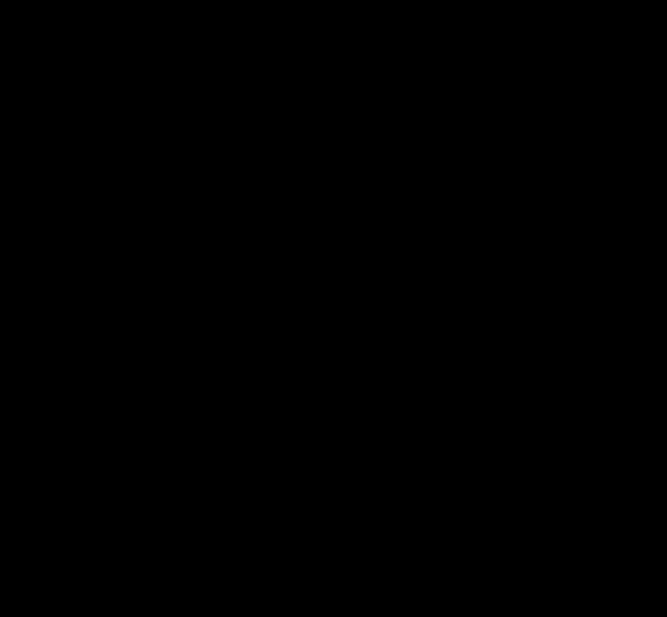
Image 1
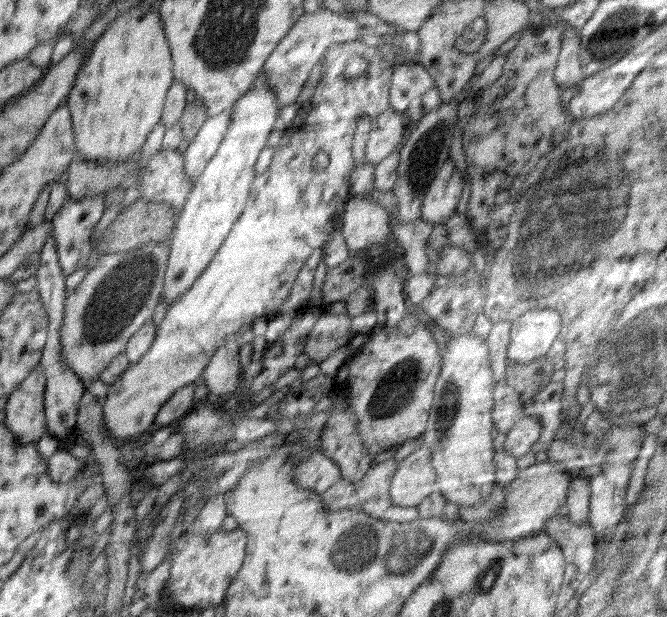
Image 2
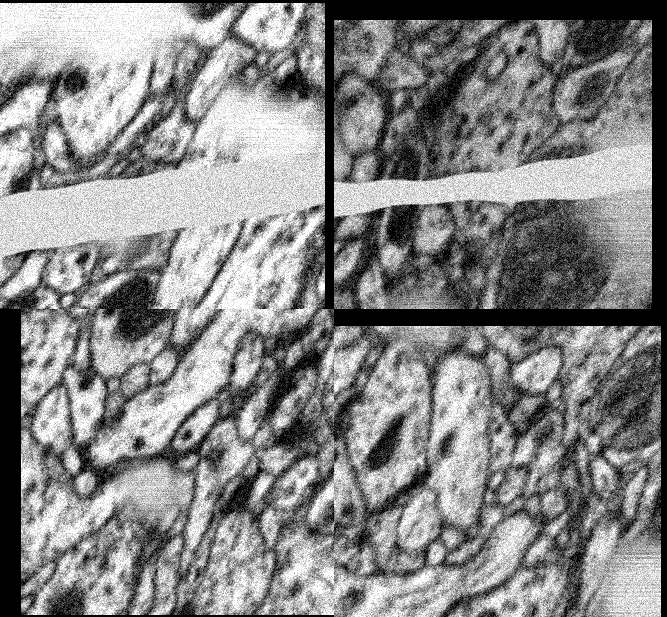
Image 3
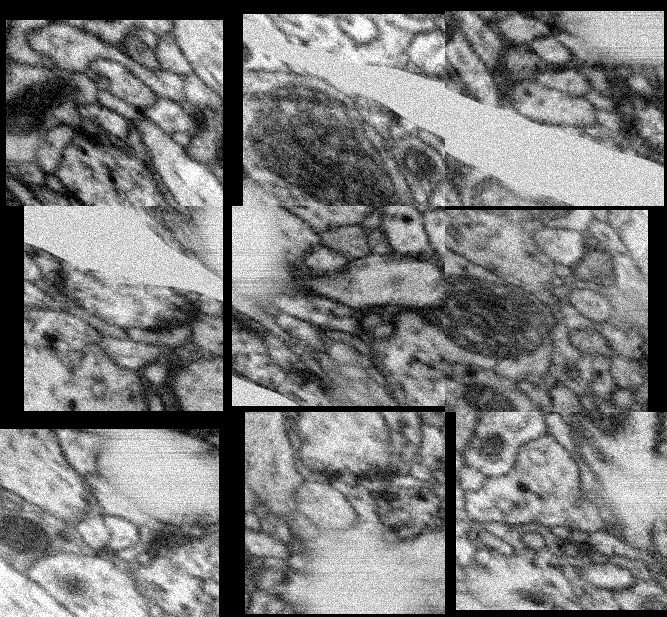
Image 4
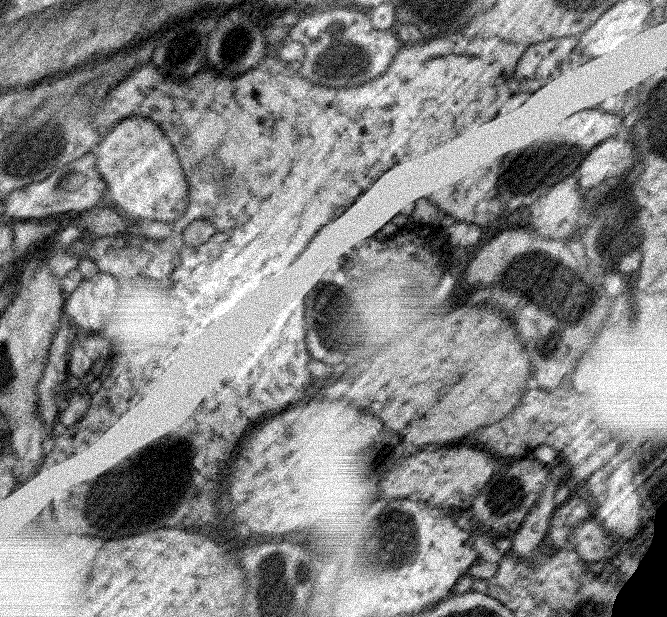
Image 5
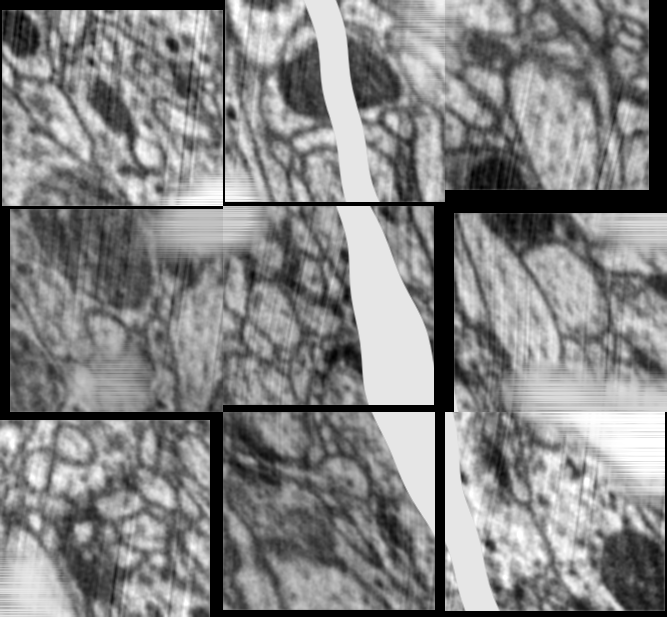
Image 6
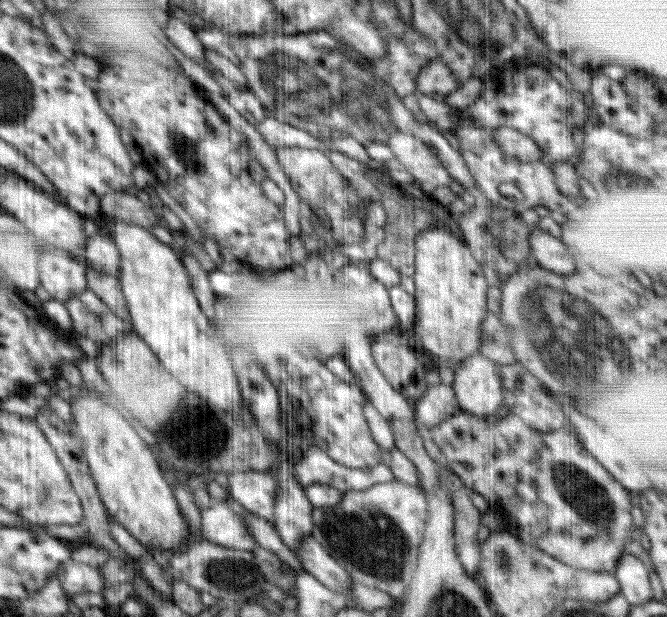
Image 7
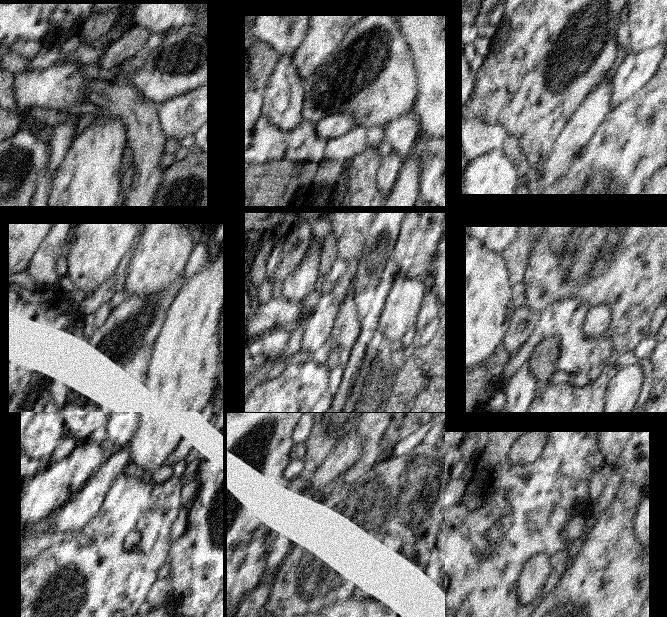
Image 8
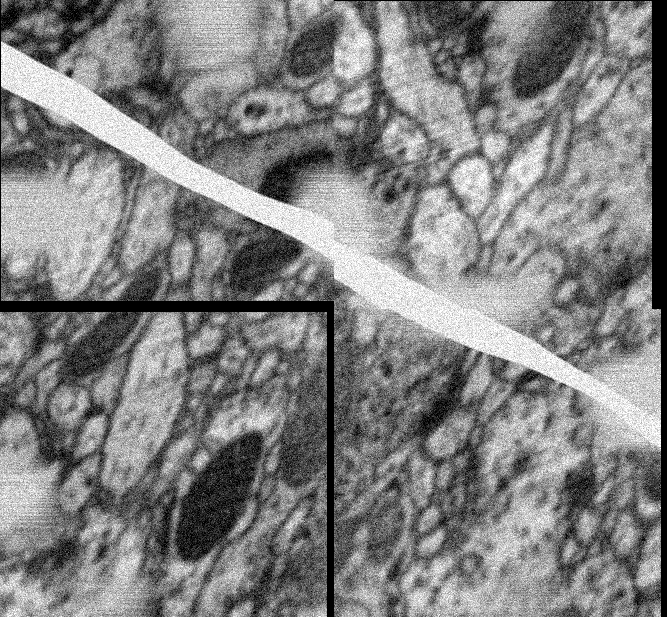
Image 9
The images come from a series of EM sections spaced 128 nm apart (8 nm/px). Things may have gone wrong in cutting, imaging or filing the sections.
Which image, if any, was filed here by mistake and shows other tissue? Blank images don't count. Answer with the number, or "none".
5

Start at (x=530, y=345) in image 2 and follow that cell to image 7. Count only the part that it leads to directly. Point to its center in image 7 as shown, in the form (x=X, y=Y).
(x=550, y=252)

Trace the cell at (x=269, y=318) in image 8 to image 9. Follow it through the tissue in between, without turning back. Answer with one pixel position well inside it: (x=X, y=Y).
(x=207, y=342)

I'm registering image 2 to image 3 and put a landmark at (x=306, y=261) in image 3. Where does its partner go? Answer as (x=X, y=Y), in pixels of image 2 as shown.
(x=313, y=245)

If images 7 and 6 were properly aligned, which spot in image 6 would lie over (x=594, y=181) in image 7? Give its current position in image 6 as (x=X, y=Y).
(x=47, y=393)

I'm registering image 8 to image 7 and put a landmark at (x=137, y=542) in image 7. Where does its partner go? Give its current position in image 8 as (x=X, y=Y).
(x=87, y=111)

